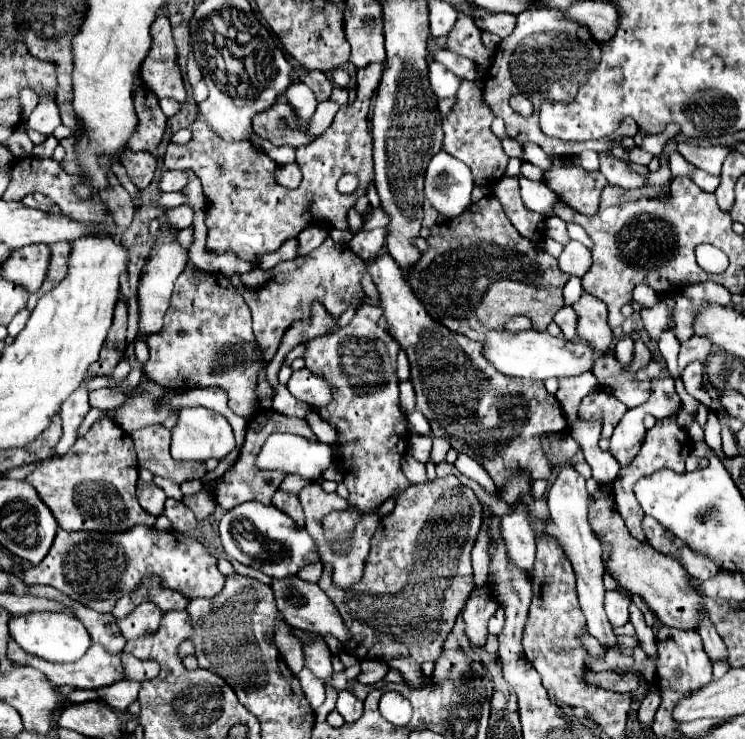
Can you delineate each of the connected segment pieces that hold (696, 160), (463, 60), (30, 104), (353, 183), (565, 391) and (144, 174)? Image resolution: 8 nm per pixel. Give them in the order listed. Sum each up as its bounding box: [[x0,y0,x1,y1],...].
[[677,141,727,175],[433,49,477,81],[21,91,39,117],[337,173,359,195],[555,373,597,429],[119,151,157,189]]

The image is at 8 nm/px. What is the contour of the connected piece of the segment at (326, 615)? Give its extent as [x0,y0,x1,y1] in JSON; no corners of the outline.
[273,579,351,643]

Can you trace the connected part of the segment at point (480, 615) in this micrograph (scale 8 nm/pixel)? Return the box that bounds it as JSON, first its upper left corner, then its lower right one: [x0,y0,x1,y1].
[463,585,499,647]

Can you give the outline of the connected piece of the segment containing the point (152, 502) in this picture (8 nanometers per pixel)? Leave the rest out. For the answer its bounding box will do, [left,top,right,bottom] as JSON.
[137,479,167,517]

